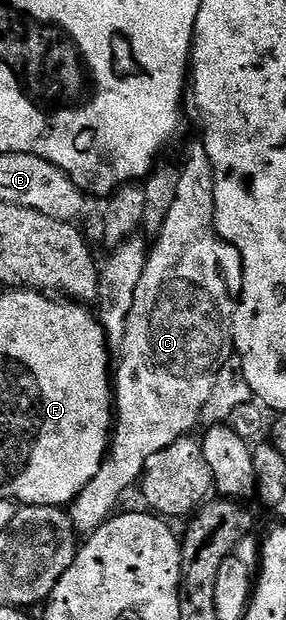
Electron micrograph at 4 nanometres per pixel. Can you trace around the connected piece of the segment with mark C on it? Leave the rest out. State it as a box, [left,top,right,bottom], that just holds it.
[68,140,236,536]

